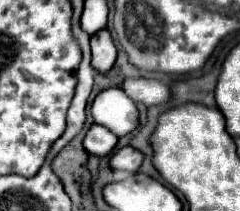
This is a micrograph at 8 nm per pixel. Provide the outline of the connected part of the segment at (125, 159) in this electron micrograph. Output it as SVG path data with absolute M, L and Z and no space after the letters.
M122 147L120 151L116 151L110 159L110 167L112 169L122 169L122 171L132 171L136 173L140 163L144 161L144 153L134 149L134 147Z

